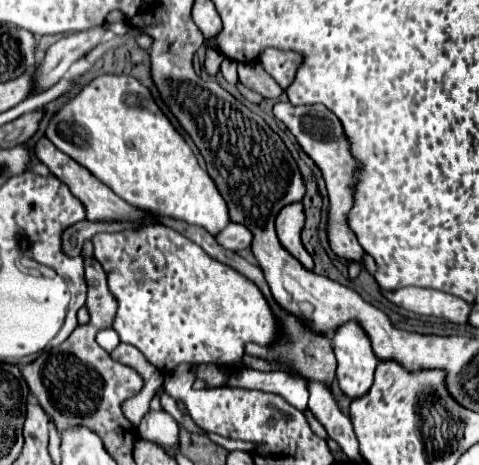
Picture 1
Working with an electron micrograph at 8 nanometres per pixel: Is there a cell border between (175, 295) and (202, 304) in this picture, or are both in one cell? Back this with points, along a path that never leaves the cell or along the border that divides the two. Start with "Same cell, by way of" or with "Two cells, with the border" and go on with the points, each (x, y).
Same cell, by way of (189, 304)

